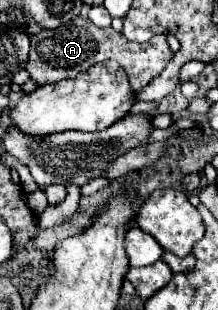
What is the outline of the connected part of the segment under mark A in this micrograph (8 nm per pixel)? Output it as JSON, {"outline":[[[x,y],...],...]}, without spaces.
{"outline":[[[79,16],[73,22],[59,26],[57,30],[43,30],[31,36],[31,52],[25,70],[41,86],[41,84],[55,84],[65,78],[75,78],[79,72],[85,72],[93,64],[105,60],[117,60],[129,74],[129,82],[133,90],[139,92],[157,74],[163,72],[163,68],[169,64],[171,58],[173,52],[165,36],[153,36],[149,42],[137,44],[137,42],[129,42],[123,34],[115,32],[113,28],[97,28],[95,24],[91,24],[87,16]]]}

